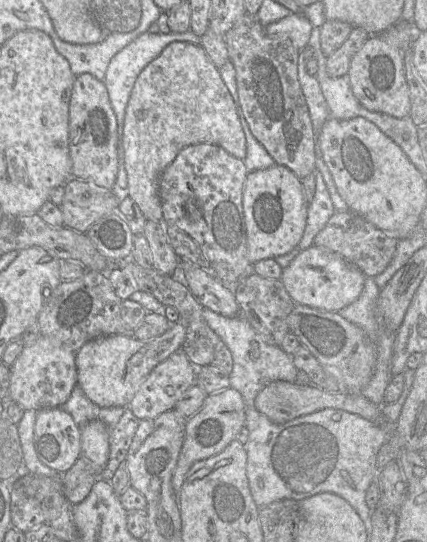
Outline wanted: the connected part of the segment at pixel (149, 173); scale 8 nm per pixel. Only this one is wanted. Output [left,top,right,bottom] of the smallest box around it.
[124,42,246,221]

